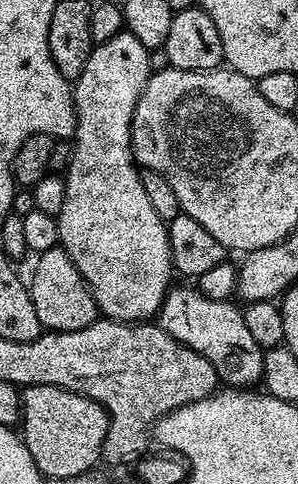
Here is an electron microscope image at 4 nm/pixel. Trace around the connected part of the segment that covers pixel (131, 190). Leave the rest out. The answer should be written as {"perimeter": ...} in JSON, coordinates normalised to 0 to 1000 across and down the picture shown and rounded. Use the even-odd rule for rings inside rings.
{"perimeter":[[[433,68],[379,74],[379,83],[352,83],[329,89],[309,101],[299,124],[272,149],[272,157],[245,169],[245,233],[252,240],[252,275],[238,306],[238,329],[225,333],[225,349],[211,378],[218,380],[218,424],[205,428],[195,442],[198,452],[198,506],[211,519],[258,545],[258,558],[292,581],[292,593],[312,603],[312,620],[332,630],[336,651],[349,657],[376,657],[383,665],[487,665],[517,659],[534,647],[547,614],[560,610],[567,593],[581,583],[581,552],[574,545],[574,514],[567,512],[567,488],[560,486],[560,461],[527,446],[513,421],[500,421],[500,405],[487,405],[487,380],[473,380],[473,351],[453,333],[453,318],[440,310],[440,250],[446,231],[460,223],[460,207],[503,165],[513,147],[503,140],[503,105],[460,83],[460,74]]]}

